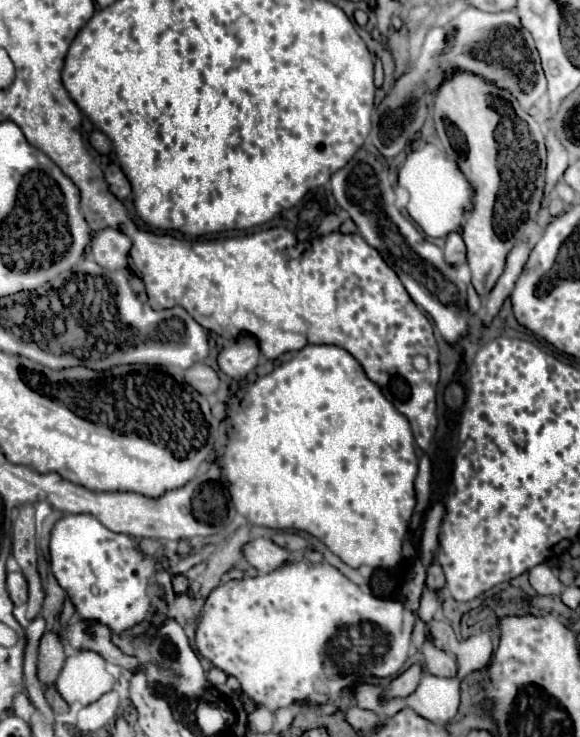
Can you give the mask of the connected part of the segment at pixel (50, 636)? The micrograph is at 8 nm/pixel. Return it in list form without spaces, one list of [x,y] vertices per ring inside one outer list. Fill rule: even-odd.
[[[47,630],[39,642],[39,680],[45,684],[55,684],[65,662],[65,648],[57,632]]]

